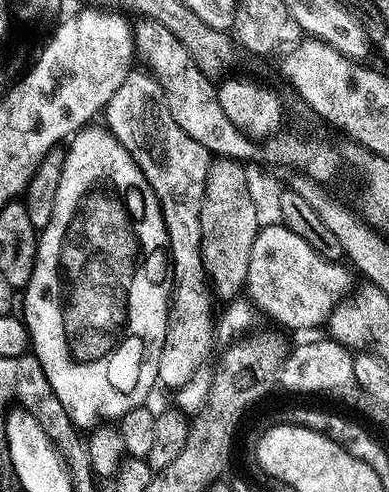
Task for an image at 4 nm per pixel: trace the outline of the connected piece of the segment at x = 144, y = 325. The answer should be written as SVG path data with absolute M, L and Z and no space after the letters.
M93 128L83 129L81 132L74 134L72 141L69 143L70 151L66 154L66 171L58 178L58 187L54 190L54 204L49 207L51 212L51 219L48 220L45 227L40 230L37 235L36 241L38 244L38 250L34 254L34 267L32 268L32 276L28 279L24 287L24 293L21 295L20 306L22 302L22 312L20 312L20 318L26 325L26 331L29 334L29 345L32 347L32 353L38 358L41 368L44 370L44 375L48 378L48 383L52 386L53 392L59 397L60 404L67 410L67 415L70 417L71 423L75 427L85 428L91 427L97 420L119 420L123 414L128 412L130 409L136 409L138 406L146 406L148 400L146 397L150 394L150 389L156 386L158 382L158 365L160 364L160 352L164 348L164 336L166 335L166 321L168 320L168 312L170 311L170 297L172 293L172 279L171 279L171 267L172 267L172 254L170 246L170 234L166 231L168 227L168 221L162 214L161 205L159 204L156 196L156 192L153 191L153 183L148 177L147 171L143 167L138 166L136 160L132 155L125 150L124 147L118 143L114 135L106 128L101 130L92 130Z

